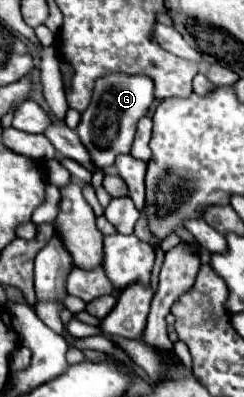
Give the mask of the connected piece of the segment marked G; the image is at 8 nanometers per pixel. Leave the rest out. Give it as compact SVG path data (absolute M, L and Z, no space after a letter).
M109 72L95 80L91 102L89 102L87 110L81 112L81 122L75 130L81 138L81 142L91 152L95 166L107 168L115 162L117 154L127 154L131 150L137 120L147 114L153 100L155 100L153 80L145 74Z

